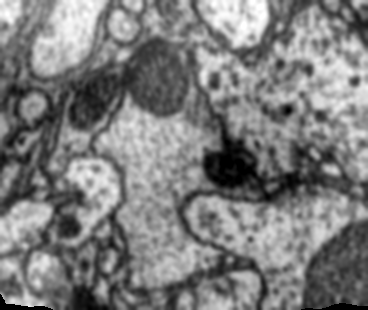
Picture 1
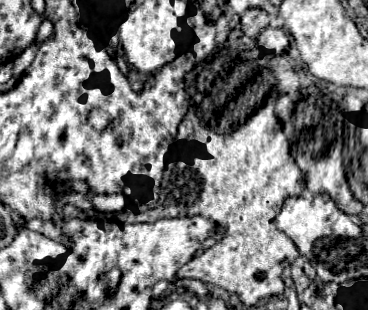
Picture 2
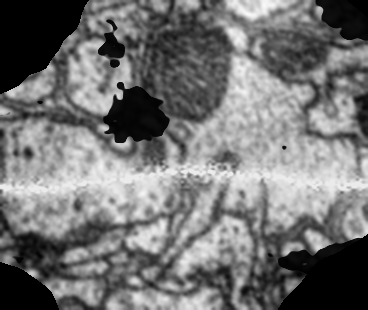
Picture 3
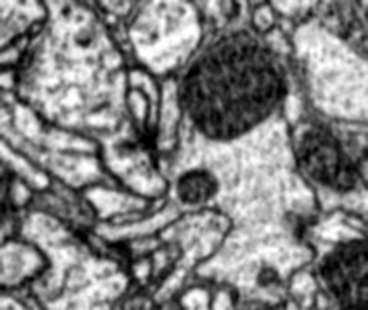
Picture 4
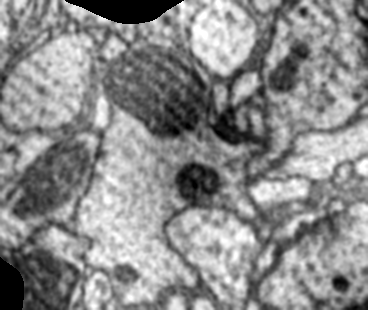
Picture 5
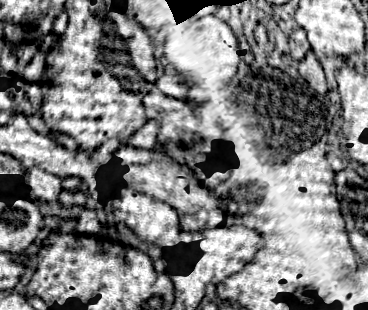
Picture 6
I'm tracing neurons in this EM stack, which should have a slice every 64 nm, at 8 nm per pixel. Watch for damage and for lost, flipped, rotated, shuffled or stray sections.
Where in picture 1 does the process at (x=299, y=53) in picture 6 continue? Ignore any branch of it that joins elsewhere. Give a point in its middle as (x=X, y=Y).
(x=132, y=1)

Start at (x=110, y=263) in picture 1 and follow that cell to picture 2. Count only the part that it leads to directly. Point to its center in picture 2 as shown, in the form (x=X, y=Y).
(x=301, y=281)

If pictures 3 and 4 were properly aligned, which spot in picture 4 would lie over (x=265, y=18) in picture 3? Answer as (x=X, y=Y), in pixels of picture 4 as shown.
(x=324, y=110)

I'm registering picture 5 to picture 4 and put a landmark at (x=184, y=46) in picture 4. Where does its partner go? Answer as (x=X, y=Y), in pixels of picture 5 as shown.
(x=204, y=54)

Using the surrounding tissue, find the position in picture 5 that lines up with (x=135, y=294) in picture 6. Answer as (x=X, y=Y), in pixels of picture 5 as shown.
(x=287, y=282)

